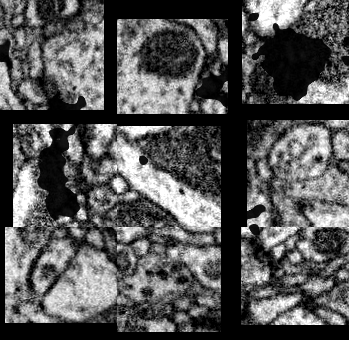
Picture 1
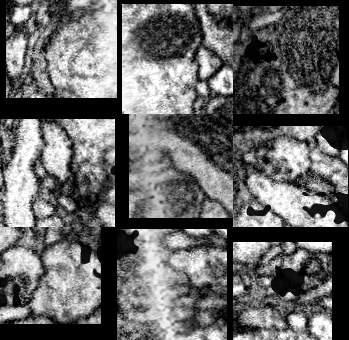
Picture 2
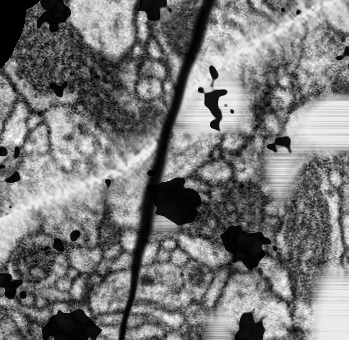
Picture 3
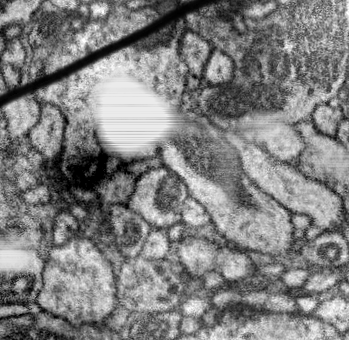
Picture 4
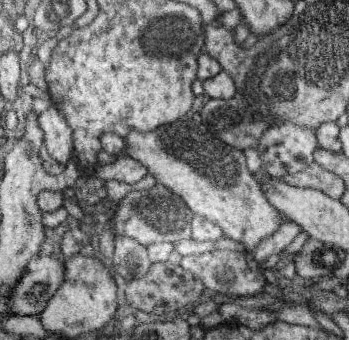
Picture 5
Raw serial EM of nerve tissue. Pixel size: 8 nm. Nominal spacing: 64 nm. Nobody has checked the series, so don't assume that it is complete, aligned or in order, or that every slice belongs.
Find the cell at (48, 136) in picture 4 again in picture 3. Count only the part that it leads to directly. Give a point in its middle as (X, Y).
(272, 127)

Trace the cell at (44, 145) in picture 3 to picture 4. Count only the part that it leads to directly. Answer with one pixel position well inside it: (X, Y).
(325, 119)

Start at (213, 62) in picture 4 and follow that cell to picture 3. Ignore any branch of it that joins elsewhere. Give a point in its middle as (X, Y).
(148, 89)

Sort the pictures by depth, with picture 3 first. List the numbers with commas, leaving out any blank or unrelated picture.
3, 1, 5, 2, 4

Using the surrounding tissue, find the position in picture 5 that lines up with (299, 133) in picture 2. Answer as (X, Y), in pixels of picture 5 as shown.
(302, 127)

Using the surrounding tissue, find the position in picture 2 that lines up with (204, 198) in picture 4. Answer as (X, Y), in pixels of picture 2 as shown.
(223, 197)

